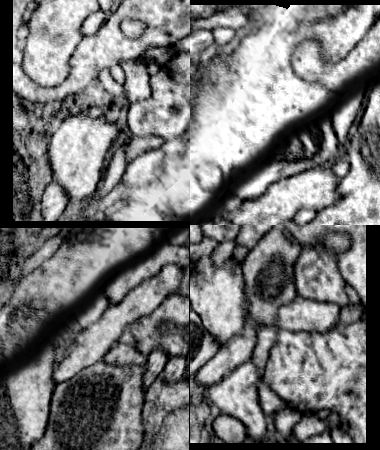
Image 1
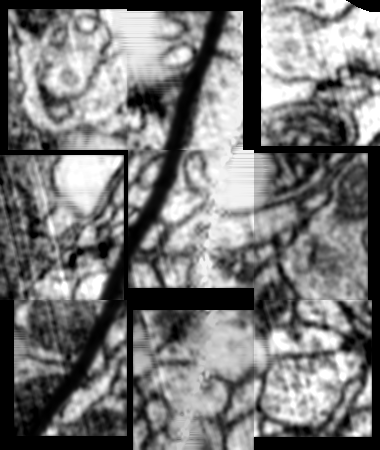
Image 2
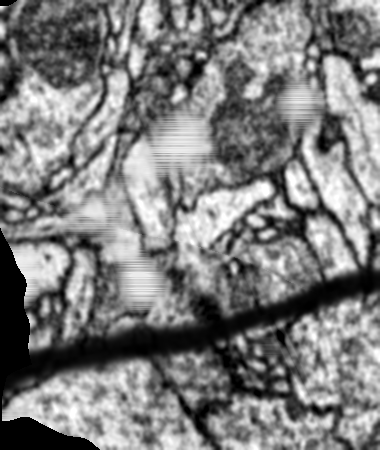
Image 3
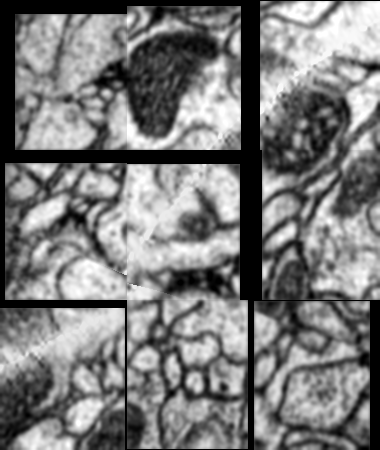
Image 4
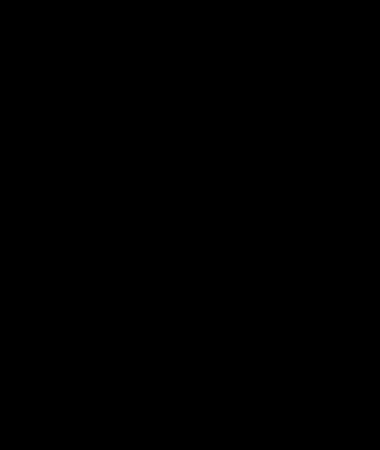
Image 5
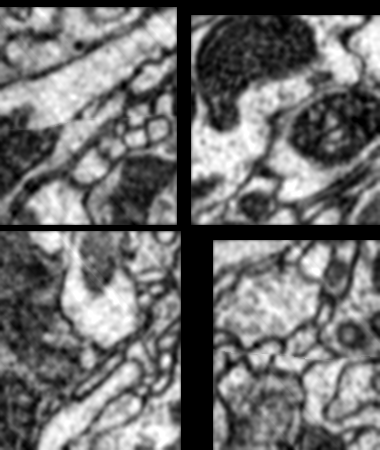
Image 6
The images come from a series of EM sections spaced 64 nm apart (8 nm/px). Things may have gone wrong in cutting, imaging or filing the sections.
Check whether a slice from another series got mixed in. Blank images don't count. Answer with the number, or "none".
3

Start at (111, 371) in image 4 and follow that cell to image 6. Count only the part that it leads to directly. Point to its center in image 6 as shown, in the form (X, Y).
(137, 138)

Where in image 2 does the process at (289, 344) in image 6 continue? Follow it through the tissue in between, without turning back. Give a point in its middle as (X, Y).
(247, 398)

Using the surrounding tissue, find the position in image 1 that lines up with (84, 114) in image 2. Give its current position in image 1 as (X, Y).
(71, 77)

